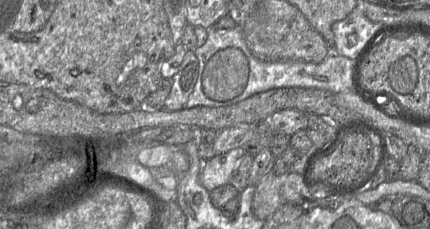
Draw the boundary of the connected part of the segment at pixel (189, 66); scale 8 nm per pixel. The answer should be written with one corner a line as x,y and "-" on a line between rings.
188,50
179,71
172,77
172,87
165,100
164,109
178,111
185,108
185,104
194,90
198,73
198,58
194,50

